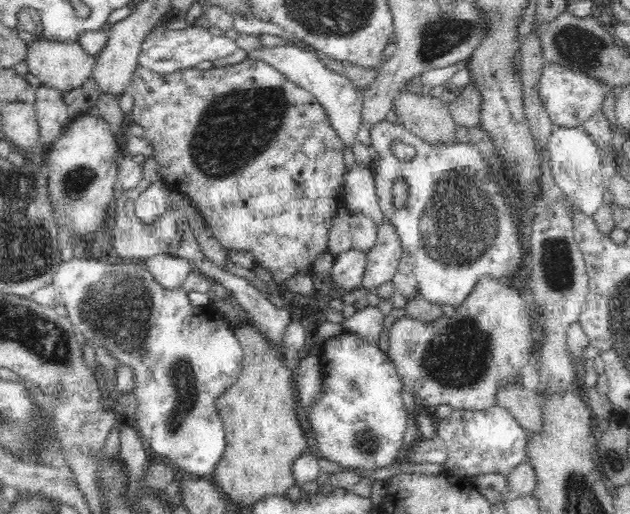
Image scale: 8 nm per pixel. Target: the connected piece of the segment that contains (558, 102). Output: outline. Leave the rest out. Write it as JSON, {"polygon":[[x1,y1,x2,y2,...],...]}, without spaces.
{"polygon":[[547,62,542,68,538,87,539,98,555,127,582,127,584,122,590,121,592,116,602,112,606,94,610,90,604,82,598,82,596,78,590,78,588,74,576,73,566,66,552,62]]}

